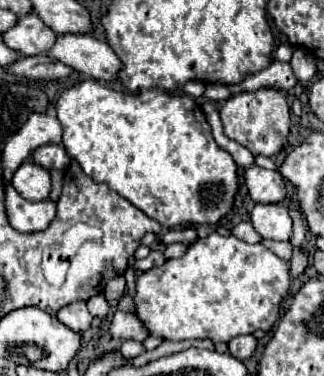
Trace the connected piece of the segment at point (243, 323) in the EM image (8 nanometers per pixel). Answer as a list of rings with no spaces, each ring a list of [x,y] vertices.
[[[211,233],[189,245],[187,253],[179,259],[167,259],[161,267],[145,271],[135,281],[135,315],[143,321],[149,335],[183,341],[183,339],[211,339],[213,343],[229,341],[237,335],[247,335],[257,329],[271,331],[279,319],[279,305],[289,291],[289,263],[271,253],[263,243],[249,245],[235,235],[223,237]]]

